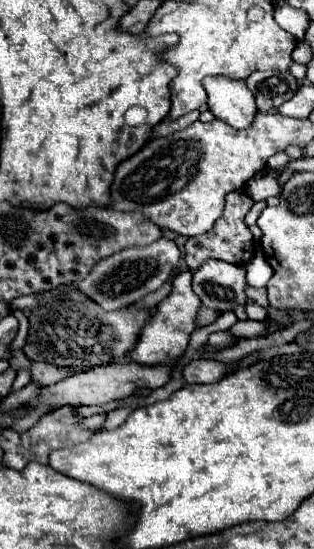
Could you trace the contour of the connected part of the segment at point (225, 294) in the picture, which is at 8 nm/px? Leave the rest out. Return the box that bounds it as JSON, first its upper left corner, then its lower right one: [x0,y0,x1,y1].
[193,260,245,312]

